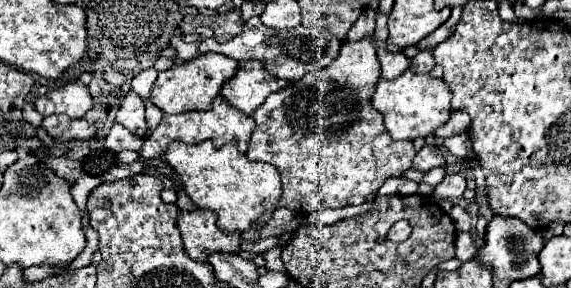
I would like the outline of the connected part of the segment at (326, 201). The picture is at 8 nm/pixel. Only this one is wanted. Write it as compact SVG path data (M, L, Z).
M363 38L359 42L343 42L343 48L341 48L341 54L337 56L337 62L333 62L333 66L317 72L317 74L307 74L301 82L293 82L291 86L287 86L285 90L279 90L277 94L271 94L263 106L257 108L257 112L253 114L253 120L255 120L255 130L251 134L251 140L249 140L249 148L245 152L245 156L253 162L269 162L273 164L275 168L279 168L281 172L281 180L283 180L283 196L281 196L281 202L277 206L283 206L283 208L289 208L297 214L309 214L309 212L315 212L315 210L323 210L323 208L343 208L343 206L353 206L353 204L363 204L365 198L373 192L379 190L379 186L387 180L387 178L393 178L393 176L403 176L405 170L411 168L413 164L413 156L415 156L415 148L413 148L413 142L395 142L391 136L387 136L387 130L381 122L381 114L377 114L377 110L373 110L373 104L371 104L371 96L373 96L373 90L377 86L377 80L381 76L381 68L379 68L379 60L377 60L377 54L375 54L375 46L373 46L373 38Z

